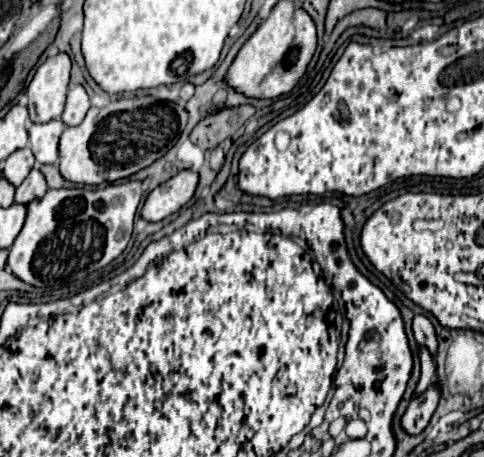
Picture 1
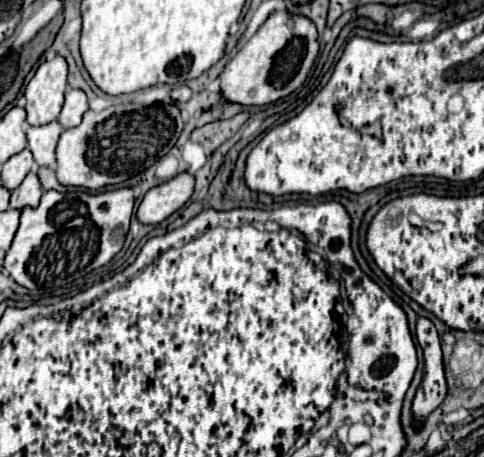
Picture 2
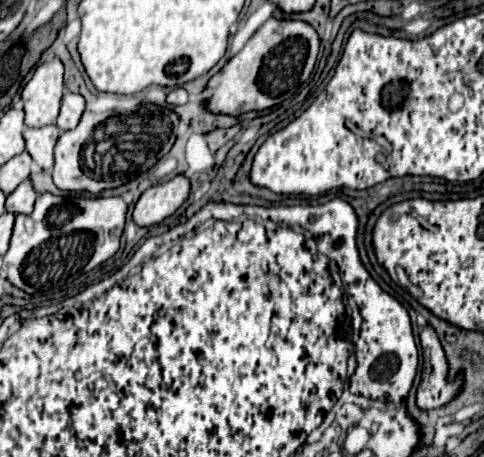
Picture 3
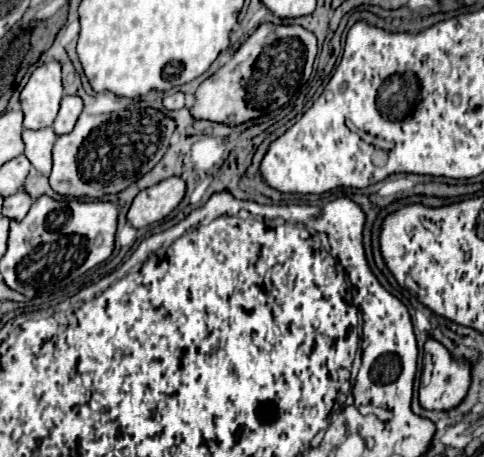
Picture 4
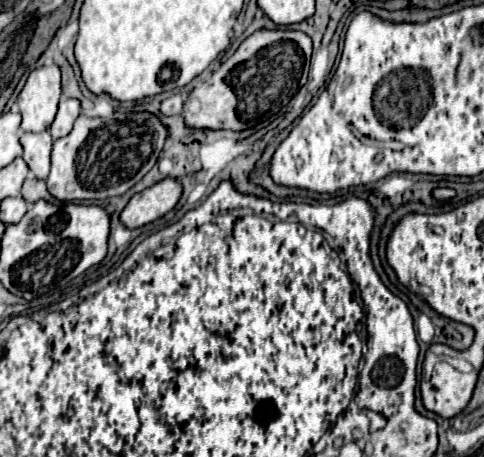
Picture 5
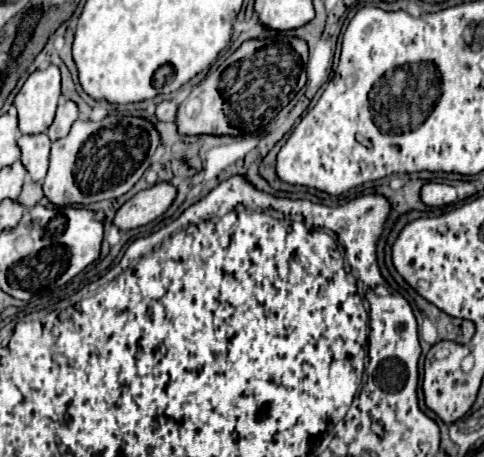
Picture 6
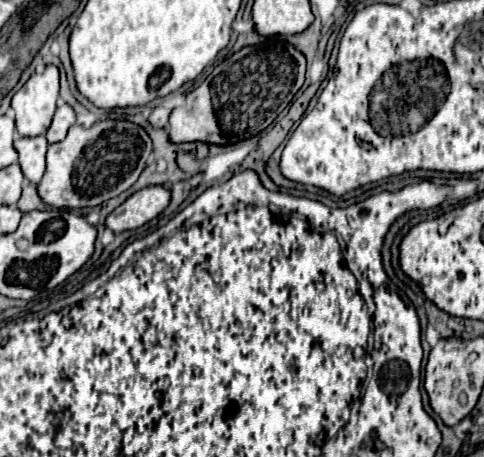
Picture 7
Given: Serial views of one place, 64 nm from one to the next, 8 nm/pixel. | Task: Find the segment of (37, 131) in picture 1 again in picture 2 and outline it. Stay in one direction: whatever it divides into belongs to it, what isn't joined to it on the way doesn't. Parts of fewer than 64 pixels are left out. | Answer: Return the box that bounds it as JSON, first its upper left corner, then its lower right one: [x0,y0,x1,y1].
[26,120,64,168]

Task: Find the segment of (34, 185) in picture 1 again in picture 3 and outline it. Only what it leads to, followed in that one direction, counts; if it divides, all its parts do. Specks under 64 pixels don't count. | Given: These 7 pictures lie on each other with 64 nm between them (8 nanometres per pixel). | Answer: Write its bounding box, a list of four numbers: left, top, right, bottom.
[6,178,38,214]

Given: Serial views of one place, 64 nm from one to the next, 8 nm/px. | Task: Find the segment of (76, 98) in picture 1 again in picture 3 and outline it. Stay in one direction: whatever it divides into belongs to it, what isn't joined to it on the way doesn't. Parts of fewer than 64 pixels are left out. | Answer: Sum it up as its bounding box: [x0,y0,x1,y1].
[58,92,86,130]

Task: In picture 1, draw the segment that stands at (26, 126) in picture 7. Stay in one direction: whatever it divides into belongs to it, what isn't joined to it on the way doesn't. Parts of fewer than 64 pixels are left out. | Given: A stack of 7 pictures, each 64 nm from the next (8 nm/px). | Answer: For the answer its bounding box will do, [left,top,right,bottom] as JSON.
[26,52,70,122]

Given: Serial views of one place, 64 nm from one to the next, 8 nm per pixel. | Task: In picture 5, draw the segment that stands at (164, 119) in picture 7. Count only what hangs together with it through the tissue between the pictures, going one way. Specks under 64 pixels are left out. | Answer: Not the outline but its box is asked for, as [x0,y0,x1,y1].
[160,94,184,114]

